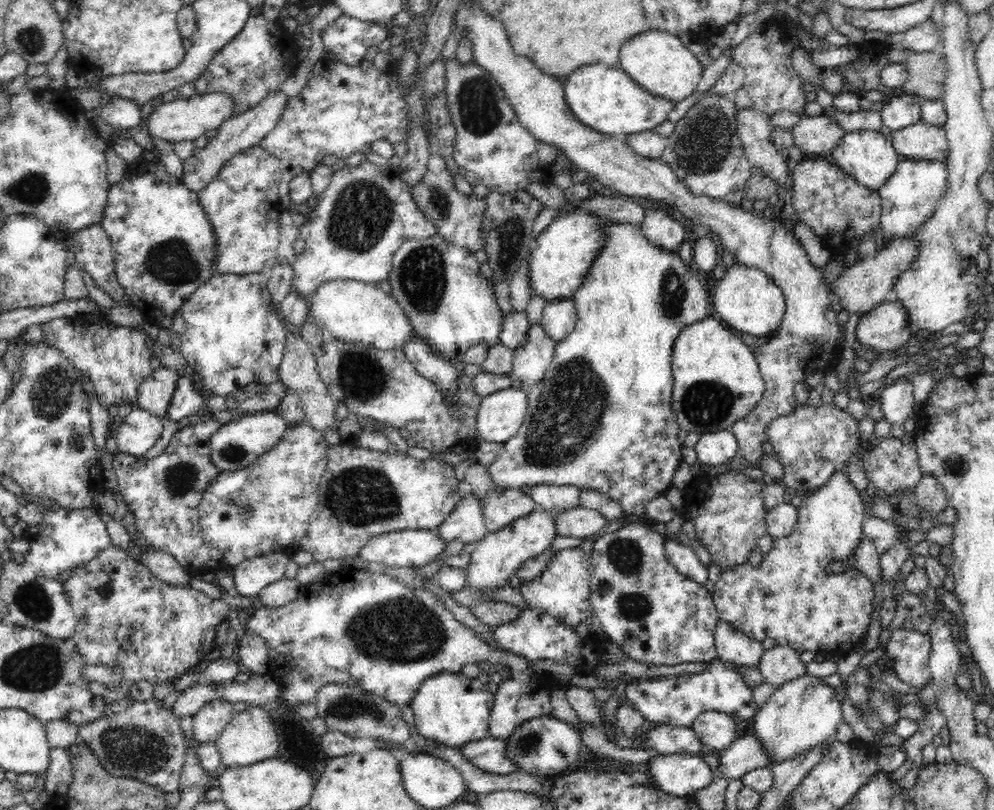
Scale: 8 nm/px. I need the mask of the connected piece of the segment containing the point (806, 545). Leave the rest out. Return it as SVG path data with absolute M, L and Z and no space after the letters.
M836 473L814 494L801 496L798 524L787 537L773 539L770 551L763 554L758 568L738 563L721 570L712 593L721 620L734 625L750 638L758 641L773 638L777 645L791 647L800 653L858 646L867 632L870 613L873 612L873 582L857 570L837 572L828 564L830 560L847 559L858 546L863 537L866 502L850 481L848 473Z

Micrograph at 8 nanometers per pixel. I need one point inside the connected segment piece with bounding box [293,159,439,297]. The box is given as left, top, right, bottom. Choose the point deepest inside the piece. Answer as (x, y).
(366, 213)

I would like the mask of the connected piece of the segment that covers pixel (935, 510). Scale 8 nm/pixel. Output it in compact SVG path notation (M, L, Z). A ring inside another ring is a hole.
M922 474L917 482L914 498L917 507L929 516L938 516L949 506L944 487L929 474Z

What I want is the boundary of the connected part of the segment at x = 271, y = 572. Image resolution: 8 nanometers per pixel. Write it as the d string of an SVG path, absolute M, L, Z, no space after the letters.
M268 553L249 558L233 567L234 587L242 596L256 597L271 582L284 577L286 564L291 560L287 553Z

